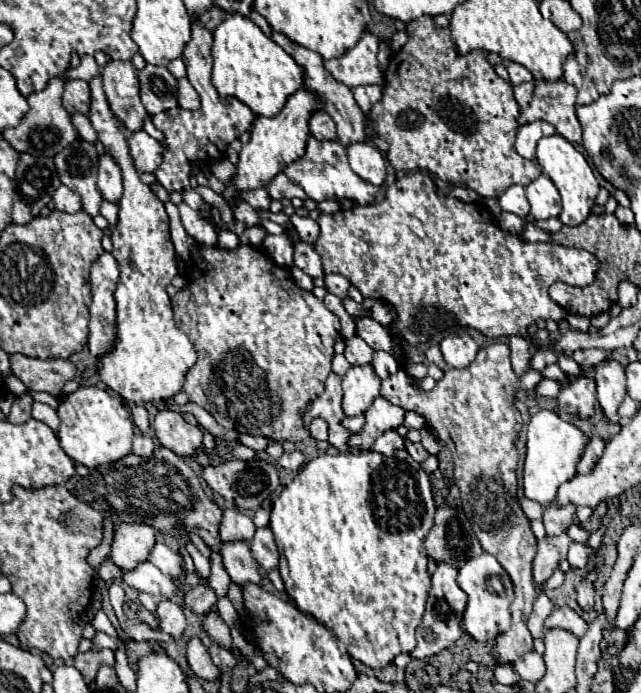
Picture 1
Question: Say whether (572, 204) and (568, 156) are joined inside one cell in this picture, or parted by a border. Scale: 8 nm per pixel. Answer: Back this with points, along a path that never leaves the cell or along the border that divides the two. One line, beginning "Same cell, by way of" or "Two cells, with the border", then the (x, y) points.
Same cell, by way of (576, 191)

